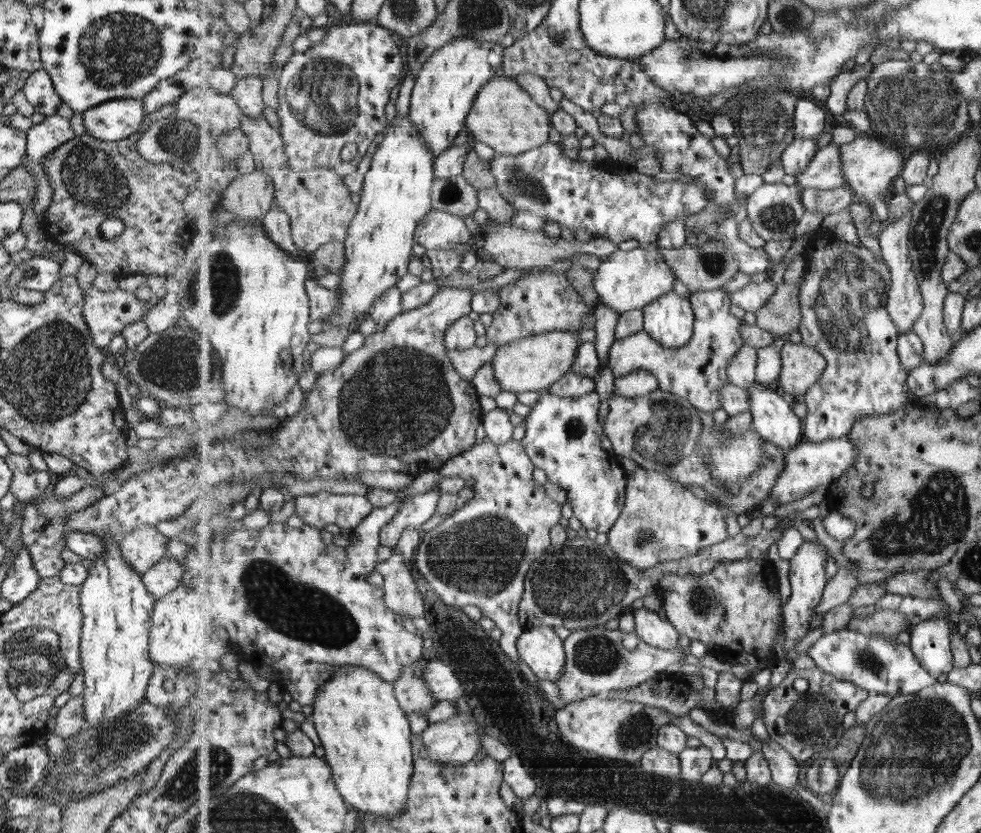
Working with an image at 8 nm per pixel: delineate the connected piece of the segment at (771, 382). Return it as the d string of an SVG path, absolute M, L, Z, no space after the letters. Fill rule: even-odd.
M779 335L777 341L758 349L756 380L767 386L777 387L782 371L782 348L789 342L789 335Z

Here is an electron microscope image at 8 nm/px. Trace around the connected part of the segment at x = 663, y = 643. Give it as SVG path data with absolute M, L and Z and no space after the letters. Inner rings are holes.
M645 607L630 610L634 616L635 633L650 645L667 650L676 649L679 645L679 631L659 613Z

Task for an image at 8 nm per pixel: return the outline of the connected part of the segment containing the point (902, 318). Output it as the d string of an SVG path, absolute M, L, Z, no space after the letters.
M913 203L913 209L895 223L887 223L886 228L878 236L881 246L883 260L889 266L892 273L892 285L888 294L888 311L892 316L891 320L899 328L900 334L914 331L915 324L919 321L924 309L924 296L921 292L919 281L914 271L914 263L910 256L910 246L908 245L911 222L913 222L913 212L916 204Z

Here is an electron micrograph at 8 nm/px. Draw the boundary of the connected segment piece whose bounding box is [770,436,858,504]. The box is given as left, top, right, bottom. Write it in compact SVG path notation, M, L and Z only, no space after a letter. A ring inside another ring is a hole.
M847 436L840 439L826 440L823 442L799 443L793 448L786 450L785 470L781 474L777 484L770 492L770 498L777 500L778 504L787 504L793 500L801 500L807 494L815 492L821 486L828 486L841 477L841 474L847 474L851 466L855 466L858 457L858 448L856 444Z

